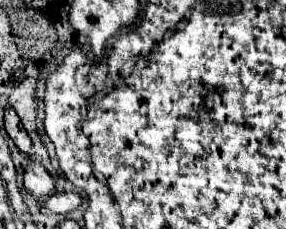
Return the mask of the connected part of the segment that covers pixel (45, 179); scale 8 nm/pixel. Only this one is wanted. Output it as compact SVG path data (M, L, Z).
M30 161L24 167L24 187L26 191L30 191L34 197L42 201L50 197L50 193L54 193L54 181L50 173L46 171L46 167L38 161Z

